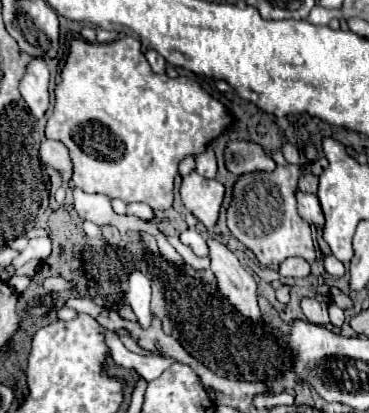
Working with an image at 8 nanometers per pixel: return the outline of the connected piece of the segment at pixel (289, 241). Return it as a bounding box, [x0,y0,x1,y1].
[227,164,321,266]

